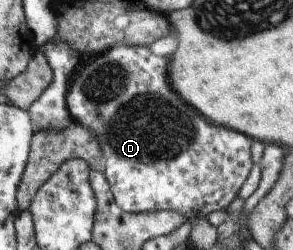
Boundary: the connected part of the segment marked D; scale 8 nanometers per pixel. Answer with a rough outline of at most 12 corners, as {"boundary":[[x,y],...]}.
{"boundary":[[166,58],[79,65],[72,122],[127,213],[226,208],[245,134],[170,90]]}

